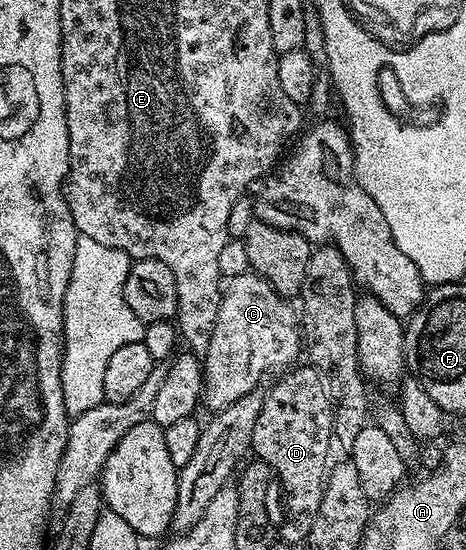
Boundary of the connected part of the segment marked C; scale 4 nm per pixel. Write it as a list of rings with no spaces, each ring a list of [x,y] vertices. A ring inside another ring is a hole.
[[[255,273],[227,280],[220,296],[218,321],[210,345],[202,356],[204,364],[203,404],[215,413],[234,405],[238,397],[246,397],[261,386],[260,382],[275,367],[287,368],[302,355],[302,328],[298,311],[287,298],[278,294]],[[287,363],[292,363],[288,364]]]

